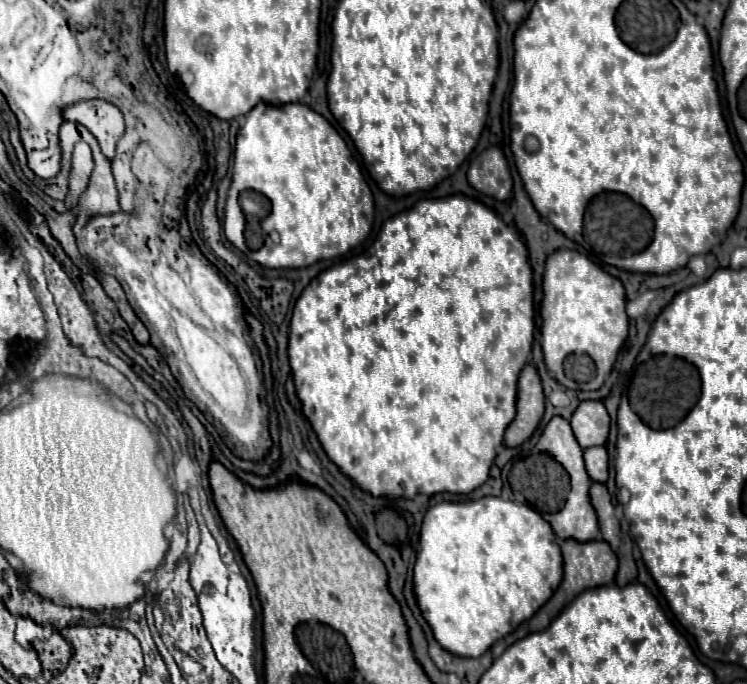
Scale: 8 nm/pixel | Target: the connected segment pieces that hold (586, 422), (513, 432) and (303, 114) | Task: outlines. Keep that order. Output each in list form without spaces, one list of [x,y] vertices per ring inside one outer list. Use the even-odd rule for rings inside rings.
[[[583,401],[571,417],[573,433],[583,449],[605,445],[609,437],[609,413],[603,401]]]
[[[525,365],[519,375],[519,395],[517,395],[517,415],[505,431],[505,445],[517,447],[527,441],[537,429],[545,411],[545,397],[541,379],[533,365]]]
[[[259,103],[245,115],[235,145],[233,183],[223,225],[227,239],[239,251],[245,249],[245,239],[241,239],[245,217],[237,207],[237,195],[245,189],[263,193],[273,205],[261,223],[269,239],[261,251],[253,251],[253,259],[263,267],[307,267],[321,259],[341,257],[363,243],[373,225],[373,193],[351,149],[323,115],[303,103],[281,107]],[[273,233],[279,235],[279,243],[271,239]]]

